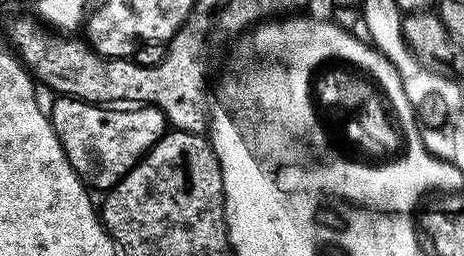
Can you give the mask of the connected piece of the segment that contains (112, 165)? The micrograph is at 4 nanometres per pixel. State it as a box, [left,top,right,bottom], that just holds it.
[51,95,167,191]

